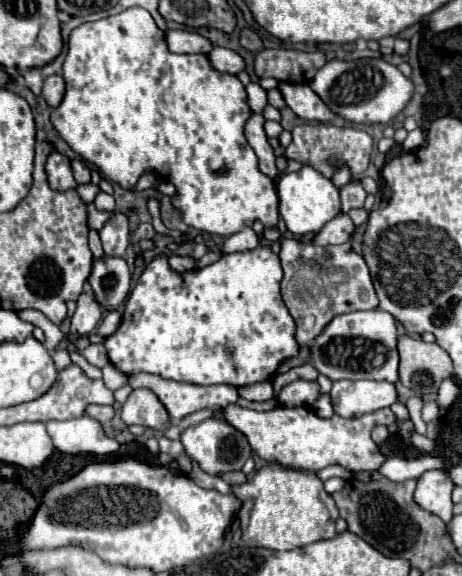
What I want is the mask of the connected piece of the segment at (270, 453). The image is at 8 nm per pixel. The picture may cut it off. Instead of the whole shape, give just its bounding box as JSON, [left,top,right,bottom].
[223,405,395,473]

